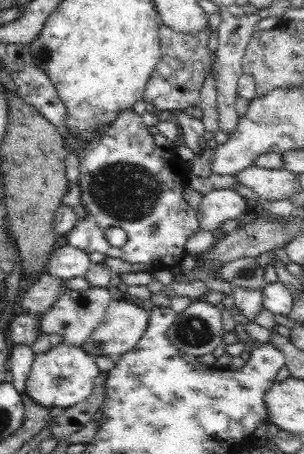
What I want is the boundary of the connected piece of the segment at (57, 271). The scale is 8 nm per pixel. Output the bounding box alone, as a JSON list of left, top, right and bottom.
[47,245,91,281]

